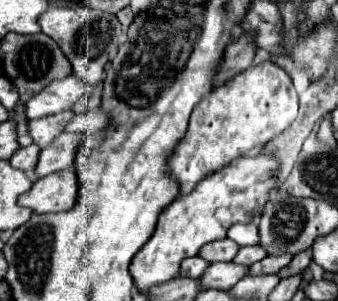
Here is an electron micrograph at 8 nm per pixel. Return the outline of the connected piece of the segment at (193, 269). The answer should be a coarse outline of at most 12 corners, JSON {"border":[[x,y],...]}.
{"border":[[203,257],[183,261],[181,275],[201,277],[209,261]]}

